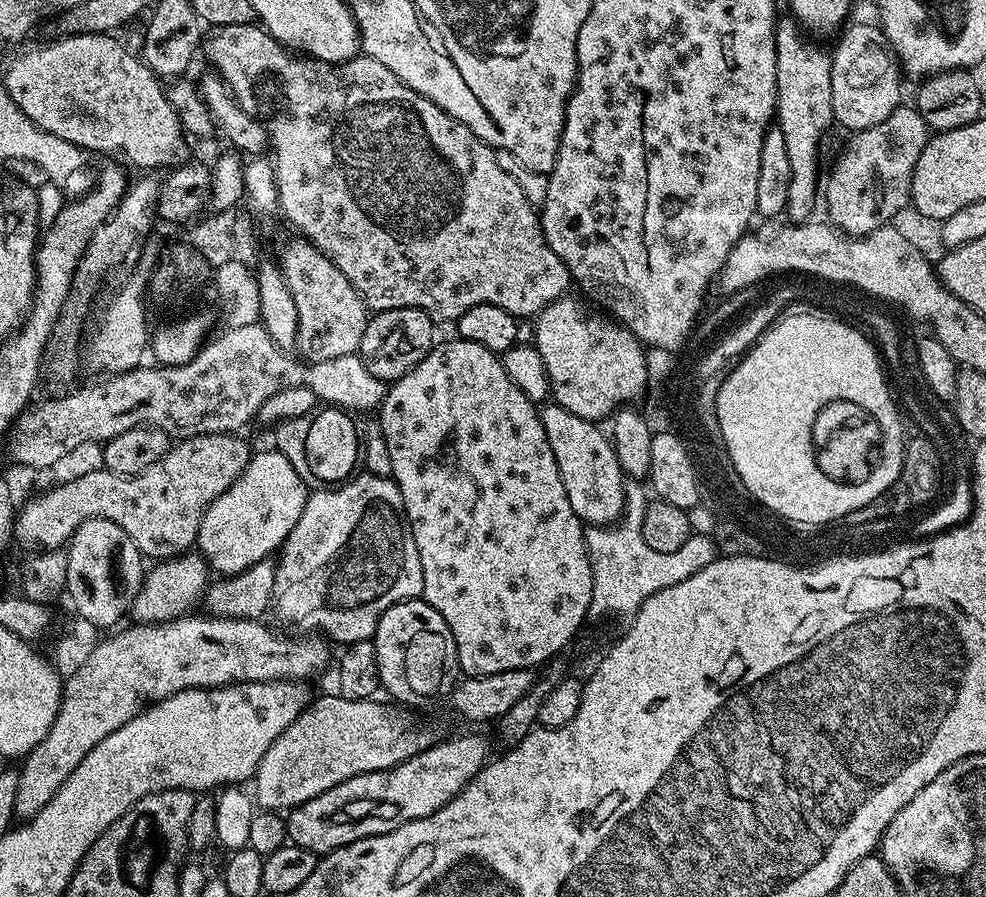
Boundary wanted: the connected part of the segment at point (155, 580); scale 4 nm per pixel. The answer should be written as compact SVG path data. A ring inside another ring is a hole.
M185 554L174 556L170 560L161 560L147 569L144 583L130 609L131 619L137 624L165 624L167 620L178 620L181 616L189 615L195 609L192 607L201 603L209 583L208 563L199 554Z

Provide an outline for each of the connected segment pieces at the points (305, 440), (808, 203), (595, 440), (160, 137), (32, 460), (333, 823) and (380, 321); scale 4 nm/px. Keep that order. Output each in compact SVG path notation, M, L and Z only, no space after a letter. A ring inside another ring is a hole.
M324 406L313 411L306 422L282 420L274 428L275 451L282 452L287 460L292 461L294 470L303 473L309 489L339 488L364 469L362 432L356 429L356 424L351 418L353 417L340 407Z
M780 18L776 22L776 114L775 123L782 130L782 138L786 138L786 154L790 157L790 194L786 197L787 219L794 224L803 224L813 219L812 211L818 204L818 193L822 188L822 172L820 176L820 139L834 121L831 108L831 55L820 48L808 44L799 24L791 18Z
M548 402L539 409L542 430L546 430L546 442L550 442L550 450L554 450L554 462L558 462L558 470L562 474L562 482L566 486L566 498L570 498L570 506L574 506L574 514L578 514L581 522L588 526L607 526L615 524L624 515L624 471L618 466L618 458L612 449L612 441L607 435L599 432L597 425L590 420L578 418L578 414L570 414L561 404Z
M83 32L80 36L64 36L53 44L40 44L37 48L25 47L20 50L25 52L17 51L17 56L9 62L2 87L8 91L10 98L14 98L30 122L34 122L43 132L83 148L85 153L105 152L113 161L133 164L136 168L171 165L171 160L180 152L182 129L168 100L165 85L147 68L137 53L135 56L127 52L116 38L112 34Z
M259 322L232 328L228 326L224 330L221 336L216 336L213 340L211 337L195 358L185 364L173 368L139 366L128 372L100 378L104 380L98 381L97 384L88 384L69 396L48 400L37 408L29 407L12 425L7 437L13 462L24 468L52 468L55 464L62 463L71 452L78 451L83 444L100 446L104 441L118 438L118 434L126 434L126 430L135 428L157 428L177 441L206 434L236 434L244 430L240 428L246 427L257 417L266 398L271 398L281 390L290 390L290 386L300 386L300 380L304 380L304 362L279 348L274 338L266 334L264 325Z
M480 736L441 739L414 758L381 772L350 778L287 813L288 838L317 854L327 854L367 836L386 834L399 824L434 814L450 802L489 763L488 744Z
M391 308L385 312L375 313L369 319L362 334L360 360L371 374L382 381L391 382L402 378L434 347L437 325L425 312L417 308Z

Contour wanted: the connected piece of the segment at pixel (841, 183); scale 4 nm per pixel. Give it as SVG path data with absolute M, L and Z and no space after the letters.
M899 106L885 121L870 126L869 129L857 131L851 137L853 140L845 146L840 161L833 166L832 173L829 176L827 173L826 187L822 192L823 203L824 200L828 203L827 219L846 236L869 236L874 230L891 225L895 221L892 219L904 207L909 207L914 166L918 162L918 154L922 154L926 146L929 135L928 123L912 106Z

